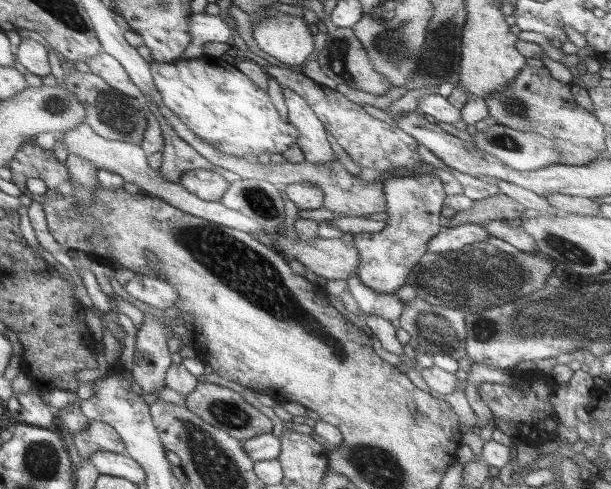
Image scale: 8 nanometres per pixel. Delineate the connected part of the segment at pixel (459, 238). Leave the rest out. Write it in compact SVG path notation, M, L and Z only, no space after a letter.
M457 224L451 228L441 228L427 244L429 254L437 252L449 252L463 248L473 242L485 242L489 238L489 232L483 224Z

